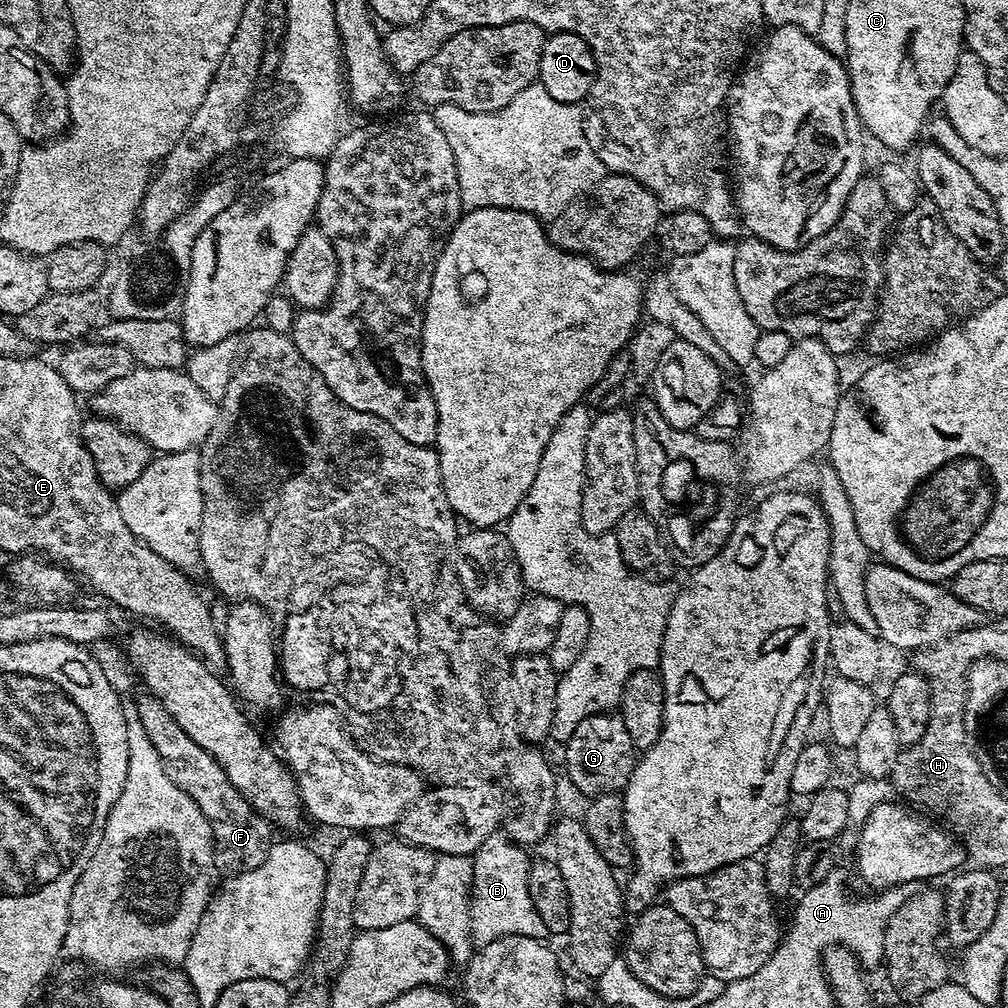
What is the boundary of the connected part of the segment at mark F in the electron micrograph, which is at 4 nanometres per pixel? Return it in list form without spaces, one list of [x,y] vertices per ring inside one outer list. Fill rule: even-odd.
[[[145,694],[145,696],[135,697],[134,700],[138,716],[154,750],[158,750],[158,758],[162,758],[162,766],[174,782],[186,794],[198,802],[202,814],[212,827],[212,842],[216,849],[216,867],[221,873],[235,874],[237,872],[248,872],[268,857],[268,849],[274,843],[273,829],[267,820],[260,813],[252,809],[251,802],[235,788],[222,766],[162,706],[162,702],[157,696]]]

